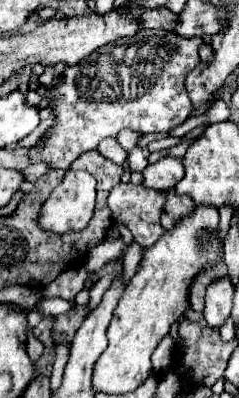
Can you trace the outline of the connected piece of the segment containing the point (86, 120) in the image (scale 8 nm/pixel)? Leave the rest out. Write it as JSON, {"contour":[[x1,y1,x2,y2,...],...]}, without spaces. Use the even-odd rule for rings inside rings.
{"contour":[[140,29,132,37,96,49,78,65,66,67,64,83,48,93,50,99,56,99,58,95,54,105,58,113,56,123,48,129,44,149,40,153,30,149,32,163,44,161,54,169,68,169,82,153,98,149,102,139,118,137,124,129,168,135,192,113,192,101,184,83,190,69,200,63,200,45,202,37,186,39,164,29],[138,73,142,73,142,77,138,77],[134,79,142,79,140,97,134,97]]}

